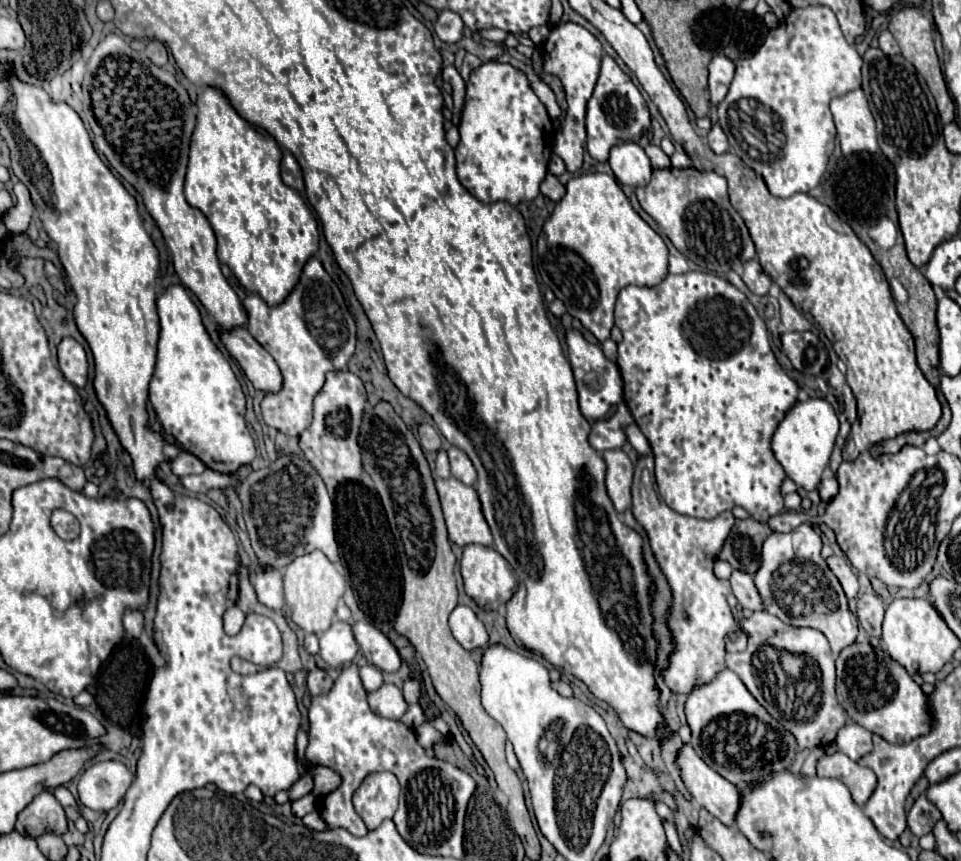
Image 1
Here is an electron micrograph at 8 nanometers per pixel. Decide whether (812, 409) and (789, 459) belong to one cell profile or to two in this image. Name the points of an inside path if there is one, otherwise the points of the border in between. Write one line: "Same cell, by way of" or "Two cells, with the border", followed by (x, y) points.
Same cell, by way of (804, 418), (799, 438)

